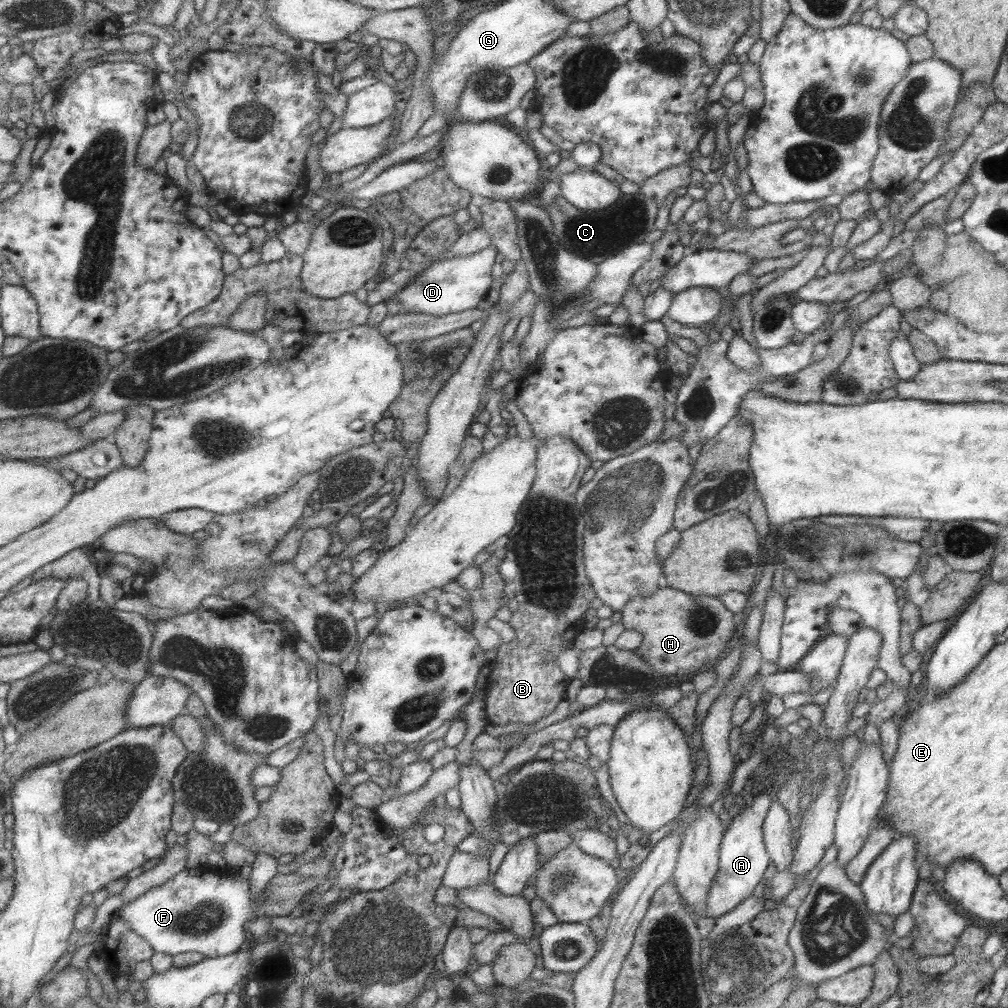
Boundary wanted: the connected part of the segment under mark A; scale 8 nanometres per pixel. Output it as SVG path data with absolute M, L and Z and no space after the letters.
M767 792L753 797L750 806L743 805L740 813L732 815L729 827L722 832L722 839L718 854L718 871L713 878L713 883L707 891L706 910L707 917L717 918L725 914L744 898L751 896L763 879L763 871L769 866L769 855L762 841L762 822L769 810L770 804Z

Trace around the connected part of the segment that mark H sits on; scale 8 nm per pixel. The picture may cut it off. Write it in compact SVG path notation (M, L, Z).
M664 584L651 595L629 600L620 613L623 630L637 630L641 634L641 645L633 652L653 672L667 678L711 667L730 648L729 639L735 630L733 613L719 598L683 593Z

